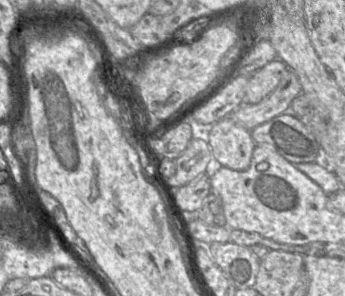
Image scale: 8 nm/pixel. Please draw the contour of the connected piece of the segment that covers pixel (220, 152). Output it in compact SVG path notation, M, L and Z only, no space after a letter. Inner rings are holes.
M226 117L204 130L214 165L235 171L249 168L256 146L251 131Z

